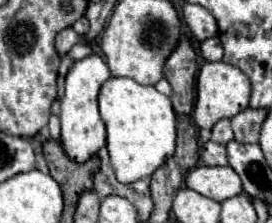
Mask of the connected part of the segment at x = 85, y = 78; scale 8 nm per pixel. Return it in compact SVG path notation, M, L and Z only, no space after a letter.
M89 55L81 61L75 61L71 71L65 77L65 95L61 99L61 145L65 153L75 161L83 163L97 155L99 149L107 145L107 135L105 135L105 123L99 117L97 109L97 93L101 85L111 77L111 71L103 63L99 55Z

